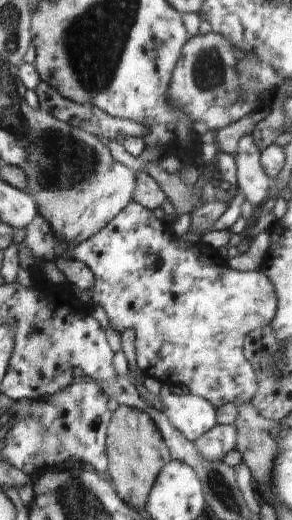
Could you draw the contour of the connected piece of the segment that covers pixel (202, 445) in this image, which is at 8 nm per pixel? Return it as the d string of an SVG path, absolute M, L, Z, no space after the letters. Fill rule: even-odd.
M217 424L209 433L194 442L199 455L207 461L222 461L228 452L236 449L238 435L235 424Z

